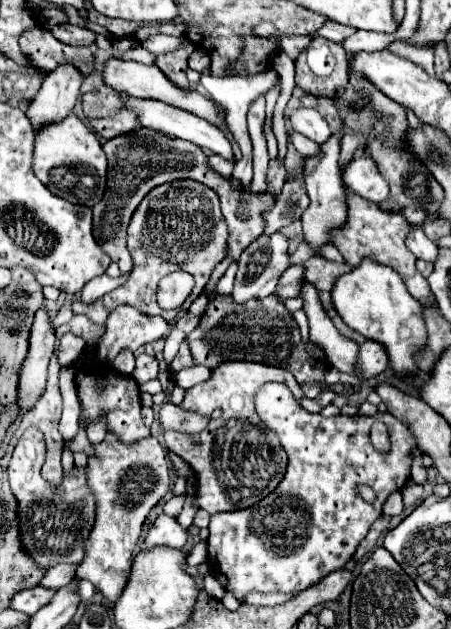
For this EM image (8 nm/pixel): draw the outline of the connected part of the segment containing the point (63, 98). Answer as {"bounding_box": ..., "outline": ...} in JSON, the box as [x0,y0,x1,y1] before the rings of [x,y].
{"bounding_box":[26,62,84,130],"outline":[[[70,62],[58,64],[56,70],[46,76],[40,92],[26,112],[34,130],[66,118],[78,100],[82,78],[84,74],[76,66],[70,66]]]}

